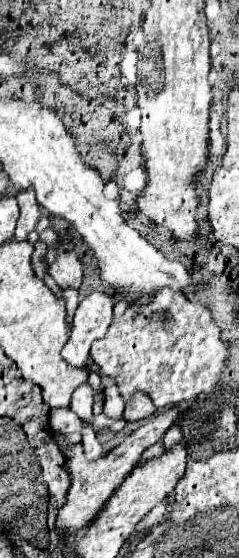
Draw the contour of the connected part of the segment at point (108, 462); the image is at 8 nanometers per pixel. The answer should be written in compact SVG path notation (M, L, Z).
M171 407L171 409L163 411L161 415L153 415L153 417L145 419L129 437L123 439L121 445L117 445L115 449L111 449L107 455L103 455L97 461L87 461L85 459L81 443L77 443L77 445L65 445L63 453L67 457L71 457L71 461L69 461L71 487L67 491L67 503L59 509L59 515L57 515L57 521L55 521L57 533L63 539L67 539L67 537L75 535L77 531L81 531L95 517L95 513L99 513L99 509L105 505L107 497L111 497L111 493L119 487L119 481L123 481L123 477L127 477L127 473L131 473L131 469L137 465L141 453L147 447L163 441L163 435L167 433L167 429L171 425L175 425L181 417L183 417L181 409L179 407Z

